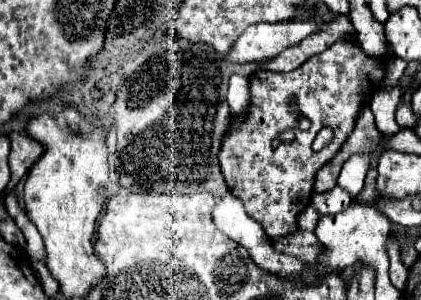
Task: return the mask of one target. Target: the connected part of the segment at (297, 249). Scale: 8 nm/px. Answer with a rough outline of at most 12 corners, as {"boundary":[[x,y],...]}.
{"boundary":[[313,232],[277,241],[279,251],[303,257],[309,265],[323,252]]}

